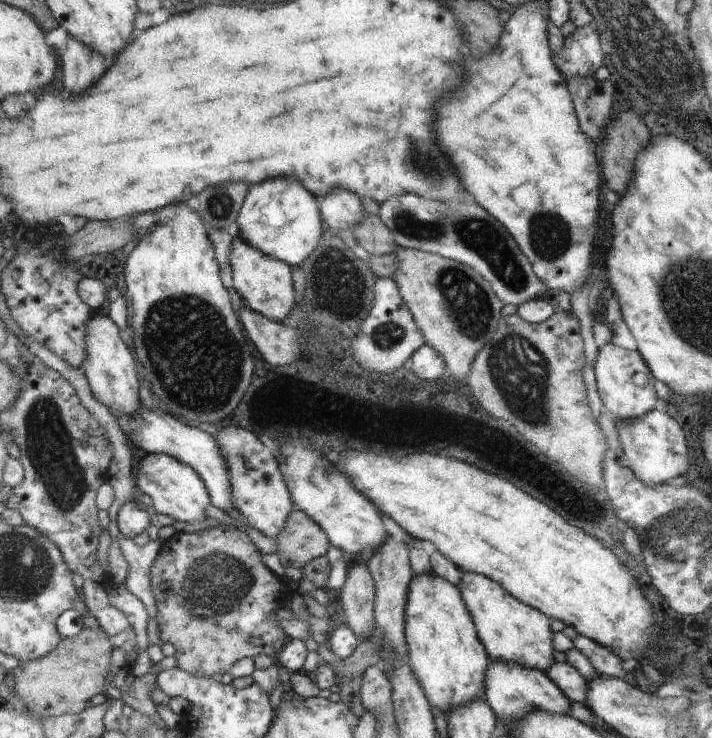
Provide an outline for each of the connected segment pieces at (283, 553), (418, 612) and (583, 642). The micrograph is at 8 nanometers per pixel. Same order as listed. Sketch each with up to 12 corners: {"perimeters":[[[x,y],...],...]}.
{"perimeters":[[[291,512],[275,542],[285,574],[304,578],[305,564],[332,546],[323,528]],[[414,574],[409,664],[446,717],[485,699],[490,660],[457,586]],[[581,635],[573,649],[589,660],[598,675],[636,686],[633,672],[623,670],[612,650]]]}

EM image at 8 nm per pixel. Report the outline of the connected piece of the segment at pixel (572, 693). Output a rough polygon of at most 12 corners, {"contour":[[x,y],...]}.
{"contour":[[565,663],[543,672],[571,702],[584,703],[586,678]]}

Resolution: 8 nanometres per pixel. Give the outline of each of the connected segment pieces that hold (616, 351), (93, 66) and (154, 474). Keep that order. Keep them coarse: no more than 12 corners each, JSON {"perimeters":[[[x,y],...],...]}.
{"perimeters":[[[610,342],[592,367],[612,418],[654,409],[655,378],[637,351]],[[68,34],[63,82],[73,94],[95,86],[106,57]],[[163,452],[135,460],[152,510],[199,522],[212,504],[194,468]]]}

